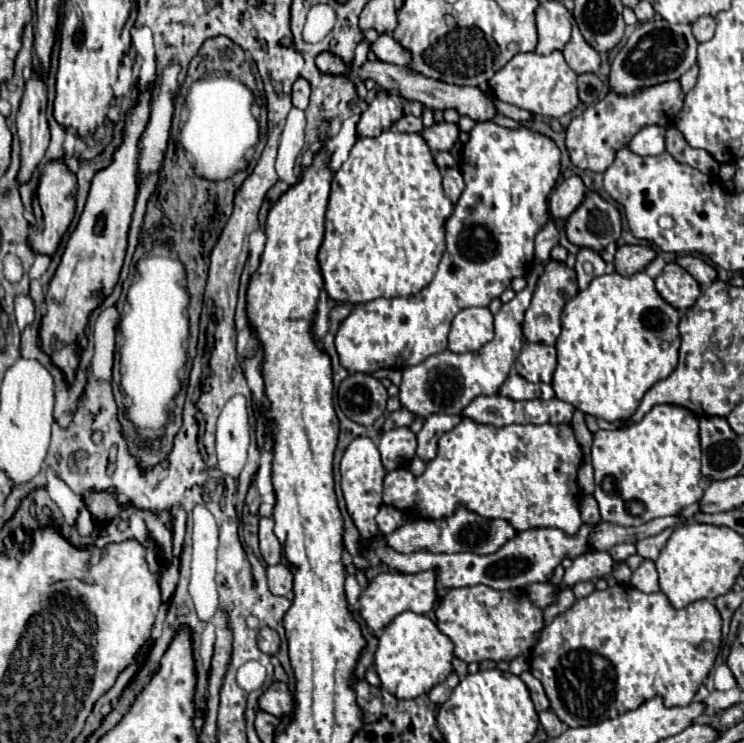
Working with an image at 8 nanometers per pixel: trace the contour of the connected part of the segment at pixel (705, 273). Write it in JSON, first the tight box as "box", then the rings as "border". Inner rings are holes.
{"box":[676,255,716,285],"border":[[[682,255],[676,259],[676,263],[680,267],[684,267],[700,285],[710,285],[716,281],[716,269],[712,265],[708,265],[706,261],[702,261],[700,257],[694,255]]]}

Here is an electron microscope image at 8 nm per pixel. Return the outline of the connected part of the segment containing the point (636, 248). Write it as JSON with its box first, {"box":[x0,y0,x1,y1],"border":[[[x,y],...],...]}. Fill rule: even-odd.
{"box":[614,245,656,275],"border":[[[622,245],[616,251],[614,267],[620,275],[634,275],[644,271],[646,265],[656,257],[656,251],[648,245]]]}

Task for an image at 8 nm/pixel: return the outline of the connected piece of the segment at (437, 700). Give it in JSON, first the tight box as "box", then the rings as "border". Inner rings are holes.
{"box":[428,673,458,705],"border":[[[452,673],[444,683],[440,683],[438,687],[434,687],[430,693],[428,693],[428,697],[430,697],[430,701],[435,705],[442,705],[445,703],[451,694],[452,689],[458,685],[458,675],[456,673]]]}

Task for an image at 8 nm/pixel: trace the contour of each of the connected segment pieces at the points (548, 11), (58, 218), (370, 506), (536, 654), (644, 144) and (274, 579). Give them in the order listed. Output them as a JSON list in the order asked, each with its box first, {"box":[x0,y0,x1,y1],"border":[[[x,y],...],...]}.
[{"box":[536,1,570,55],"border":[[[560,1],[540,3],[536,9],[536,27],[538,27],[538,45],[536,53],[550,55],[556,49],[564,49],[570,41],[570,15]]]},{"box":[30,159,76,255],"border":[[[54,159],[50,163],[46,163],[46,169],[40,177],[40,185],[38,185],[38,209],[34,209],[36,215],[36,225],[30,229],[30,247],[36,253],[46,253],[46,255],[54,255],[54,251],[58,249],[58,243],[62,239],[62,235],[66,233],[66,229],[70,227],[72,219],[74,219],[74,211],[76,211],[76,175],[68,169],[68,165],[64,163],[64,159]]]},{"box":[340,437,386,539],"border":[[[356,437],[344,451],[344,457],[340,463],[340,473],[342,473],[340,485],[342,485],[346,505],[348,505],[348,513],[354,521],[354,525],[358,527],[360,535],[364,539],[370,539],[370,535],[374,535],[374,531],[378,531],[374,517],[382,505],[382,481],[386,477],[386,469],[382,467],[378,445],[370,437]]]},{"box":[530,585,722,727],"border":[[[616,585],[578,599],[568,611],[554,617],[532,651],[530,673],[544,683],[552,711],[568,727],[602,723],[610,715],[640,707],[654,695],[662,695],[666,707],[688,705],[714,667],[722,641],[722,619],[710,601],[700,599],[684,609],[674,609],[662,591],[648,595],[630,587]]]},{"box":[628,125,666,155],"border":[[[650,125],[632,137],[628,147],[638,155],[660,155],[666,149],[666,127]]]},{"box":[268,563,292,595],"border":[[[284,563],[268,567],[268,587],[274,595],[288,595],[292,591],[292,569]]]}]

